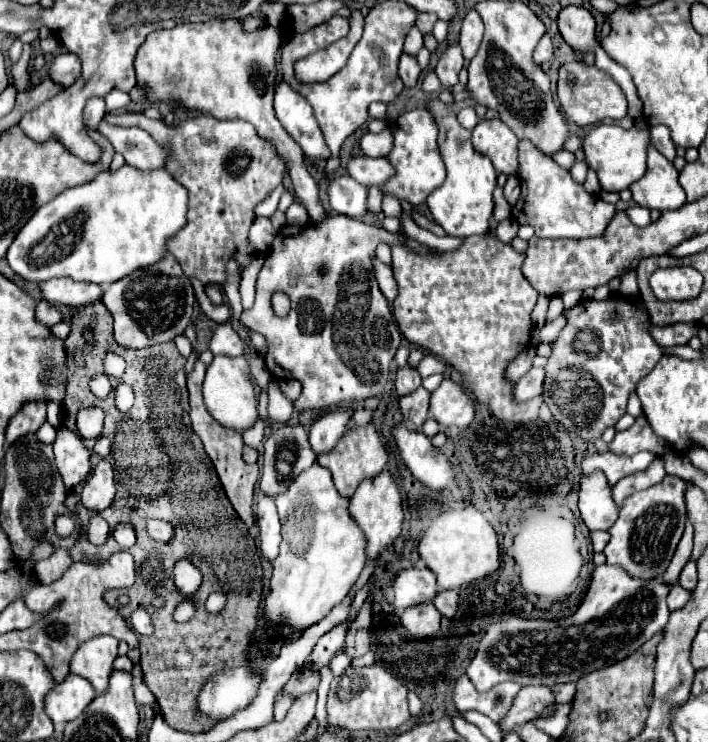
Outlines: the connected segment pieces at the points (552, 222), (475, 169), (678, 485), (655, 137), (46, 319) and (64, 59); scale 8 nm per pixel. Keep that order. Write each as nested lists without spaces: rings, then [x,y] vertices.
[[[522,139],[518,143],[520,157],[520,199],[512,207],[512,217],[520,225],[532,225],[536,237],[548,239],[586,239],[598,237],[604,233],[608,223],[612,221],[616,207],[602,201],[596,195],[588,195],[580,183],[576,183],[568,169],[554,163],[548,155],[540,153],[532,141]]]
[[[432,99],[428,103],[430,113],[436,117],[436,123],[440,127],[440,153],[446,163],[446,181],[430,193],[428,207],[434,217],[434,221],[446,231],[446,235],[452,237],[470,237],[470,235],[486,235],[492,229],[492,211],[494,211],[494,187],[496,187],[496,169],[488,157],[478,153],[472,147],[470,131],[460,127],[456,121],[456,105],[446,105],[438,99]]]
[[[666,475],[660,483],[646,491],[632,493],[620,505],[620,515],[616,523],[608,529],[610,541],[604,549],[606,563],[618,563],[634,577],[652,579],[664,575],[676,545],[684,533],[686,523],[686,483],[676,475]]]
[[[656,125],[650,129],[652,133],[652,143],[656,145],[656,149],[668,159],[668,161],[674,161],[676,157],[676,145],[674,141],[670,139],[670,129],[666,125]]]
[[[40,301],[40,303],[38,303],[38,307],[36,307],[36,317],[38,317],[38,321],[44,323],[44,325],[56,325],[56,323],[62,321],[62,313],[60,313],[56,307],[48,305],[46,301]]]
[[[60,53],[50,65],[50,79],[60,87],[70,87],[80,77],[80,59],[72,53]]]

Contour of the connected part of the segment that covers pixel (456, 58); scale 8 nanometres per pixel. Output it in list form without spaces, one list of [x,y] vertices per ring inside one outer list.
[[[450,45],[442,53],[442,57],[434,69],[434,73],[438,75],[444,89],[452,89],[458,83],[458,75],[462,71],[462,65],[464,65],[464,57],[462,57],[460,45]]]

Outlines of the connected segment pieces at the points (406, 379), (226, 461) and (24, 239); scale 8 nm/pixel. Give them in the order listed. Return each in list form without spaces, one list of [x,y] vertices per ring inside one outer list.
[[[402,367],[396,373],[396,391],[400,397],[416,391],[420,385],[422,385],[422,379],[414,367]]]
[[[196,361],[194,371],[188,375],[188,399],[190,399],[190,423],[194,433],[202,439],[202,445],[208,453],[208,457],[214,463],[214,469],[222,481],[222,487],[232,503],[232,507],[236,509],[236,513],[240,515],[240,519],[246,523],[246,527],[254,527],[254,515],[252,515],[252,495],[254,495],[254,483],[258,479],[258,465],[248,465],[242,459],[242,435],[236,433],[234,429],[224,429],[220,423],[214,421],[214,417],[208,413],[204,401],[202,401],[202,381],[204,381],[204,373],[206,373],[206,365]]]
[[[124,165],[116,173],[102,171],[94,181],[66,189],[56,199],[42,205],[20,229],[6,257],[10,257],[12,271],[28,281],[40,283],[54,277],[72,277],[74,281],[86,281],[106,287],[122,279],[124,275],[130,275],[134,269],[152,265],[162,259],[162,255],[166,253],[166,239],[176,235],[186,225],[186,203],[186,189],[176,183],[164,169],[140,171]]]

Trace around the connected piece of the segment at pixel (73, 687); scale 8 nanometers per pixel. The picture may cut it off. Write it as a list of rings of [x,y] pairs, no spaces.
[[[68,675],[64,683],[54,685],[46,697],[46,713],[54,723],[68,723],[80,717],[80,713],[96,699],[96,691],[84,677]]]

